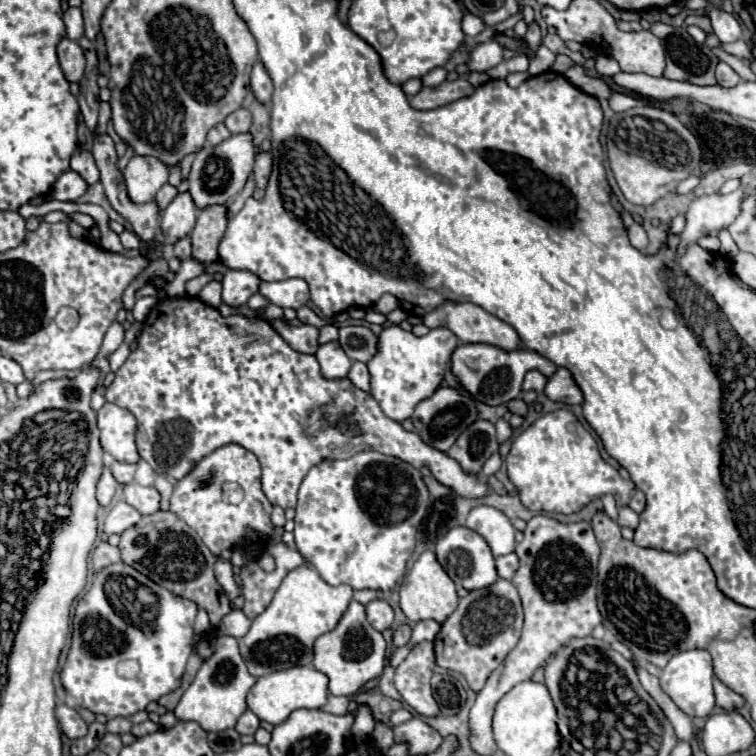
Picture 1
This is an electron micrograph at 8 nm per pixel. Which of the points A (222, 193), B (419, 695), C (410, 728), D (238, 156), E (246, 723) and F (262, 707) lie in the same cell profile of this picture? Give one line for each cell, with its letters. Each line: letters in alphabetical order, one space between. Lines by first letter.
A D
B
C
E
F

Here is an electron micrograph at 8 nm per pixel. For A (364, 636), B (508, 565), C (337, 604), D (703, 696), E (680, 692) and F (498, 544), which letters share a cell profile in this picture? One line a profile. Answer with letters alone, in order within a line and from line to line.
A
B
C
D E
F

